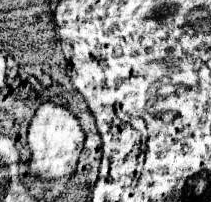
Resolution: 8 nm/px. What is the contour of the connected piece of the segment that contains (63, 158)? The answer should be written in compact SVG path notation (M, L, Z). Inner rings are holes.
M45 102L41 108L37 108L31 124L29 124L29 148L31 148L31 174L35 174L41 180L59 180L67 178L75 172L77 158L83 150L85 142L85 132L79 126L79 120L75 114L59 104Z

